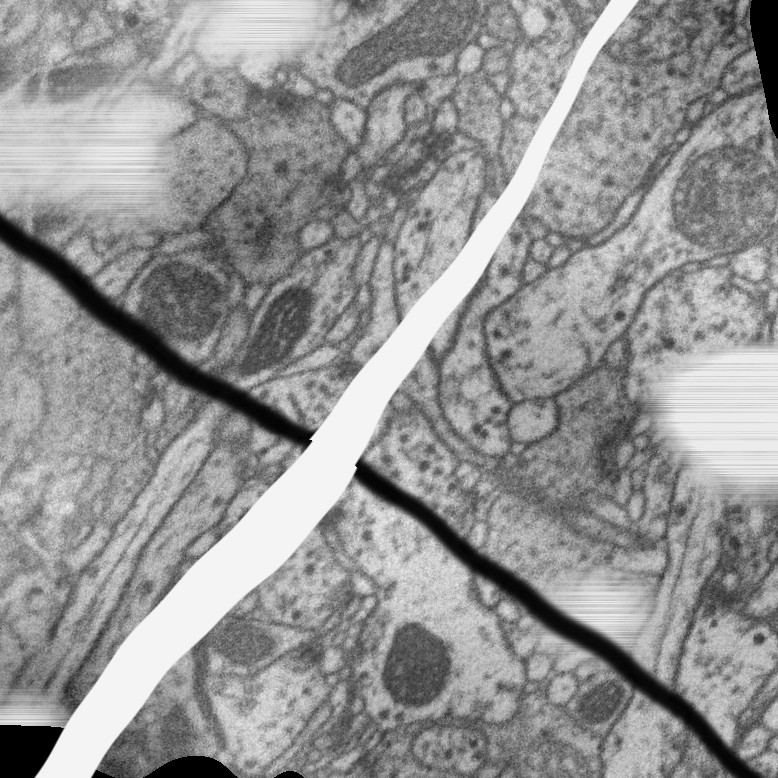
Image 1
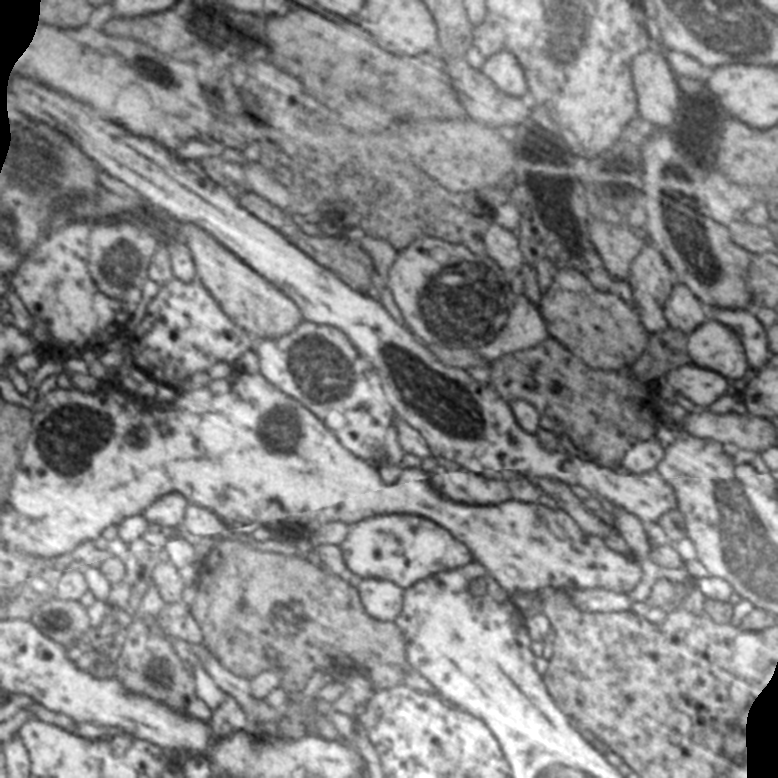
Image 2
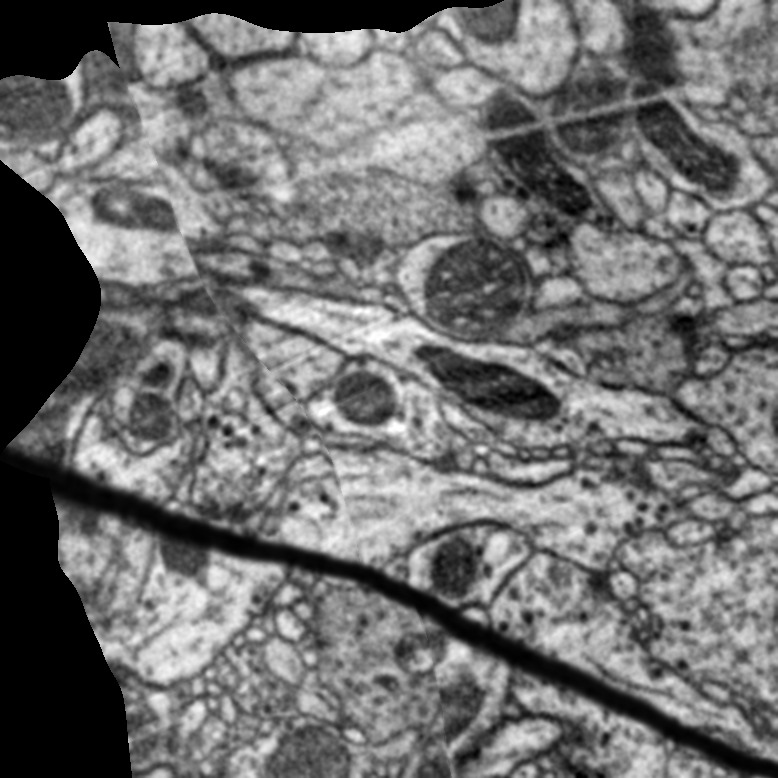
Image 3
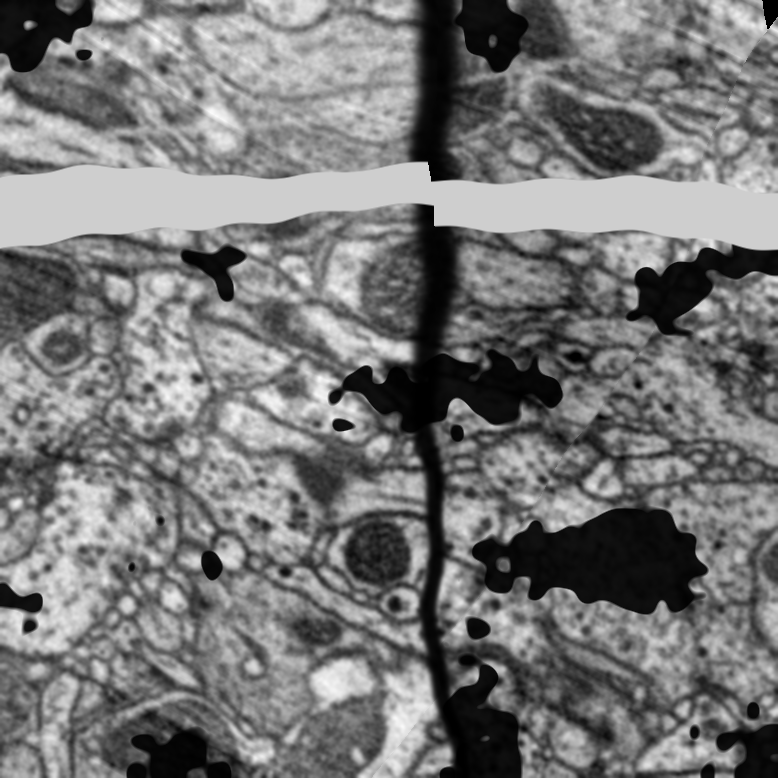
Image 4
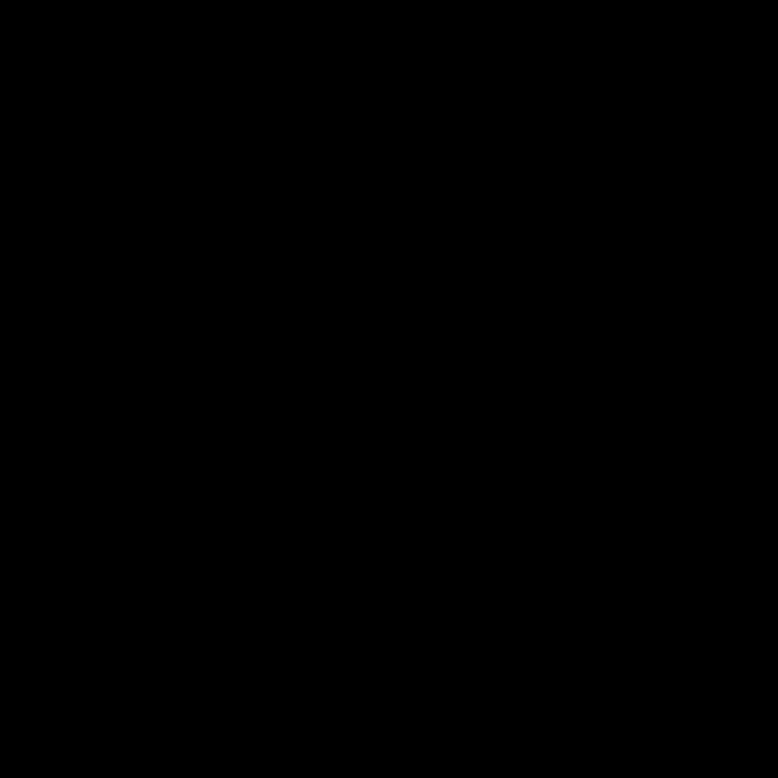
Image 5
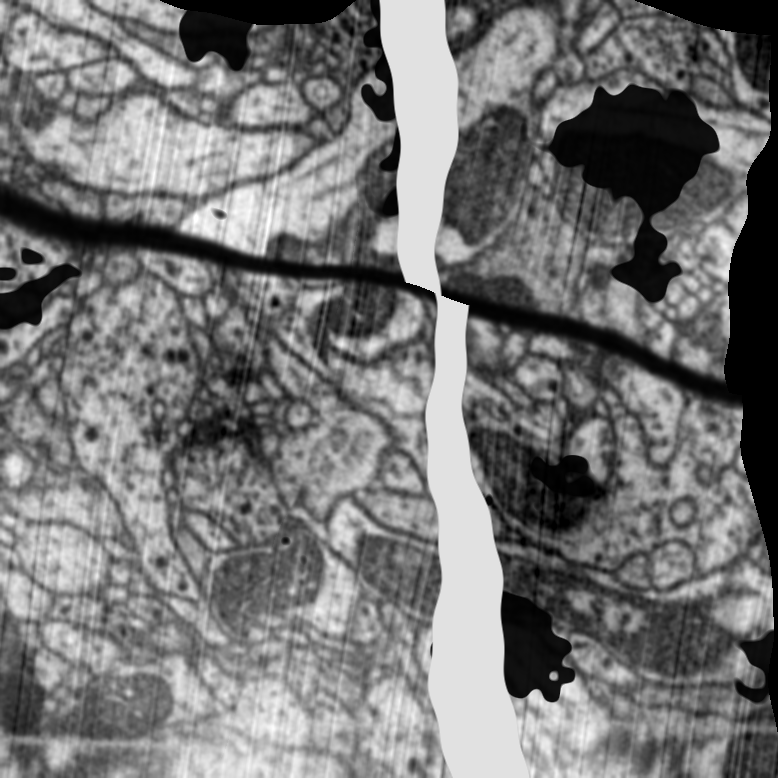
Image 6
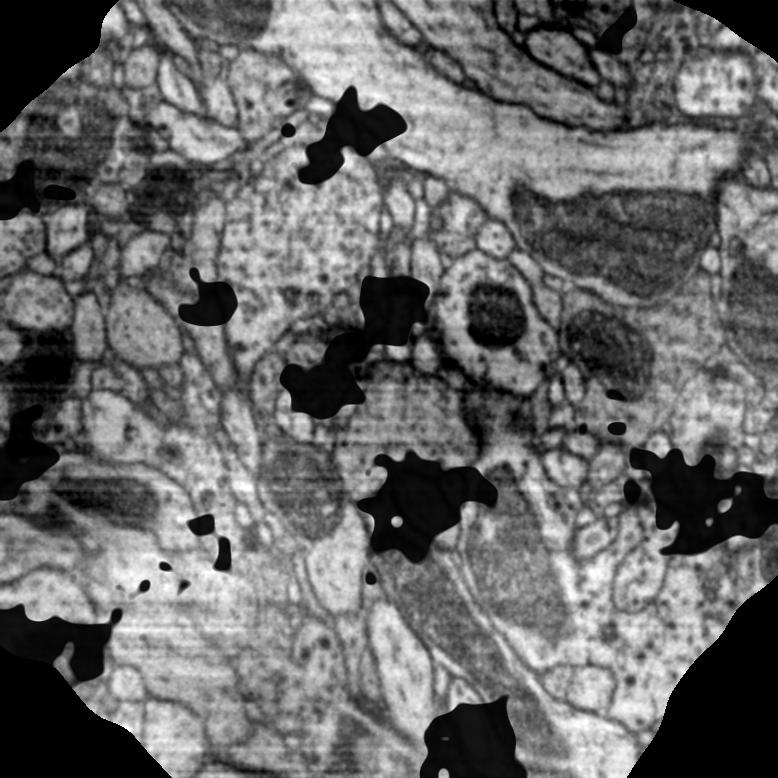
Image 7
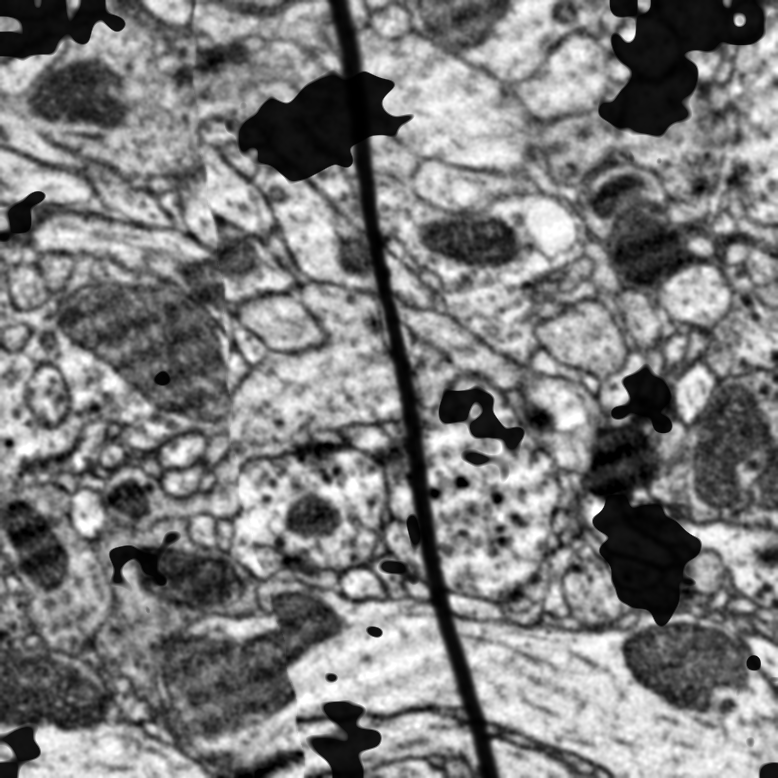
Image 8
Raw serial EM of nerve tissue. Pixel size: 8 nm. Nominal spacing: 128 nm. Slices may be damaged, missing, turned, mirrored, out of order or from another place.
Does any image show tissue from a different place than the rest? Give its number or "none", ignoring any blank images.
none

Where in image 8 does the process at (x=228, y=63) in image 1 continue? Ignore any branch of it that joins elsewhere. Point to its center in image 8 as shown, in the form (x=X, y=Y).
(x=696, y=297)

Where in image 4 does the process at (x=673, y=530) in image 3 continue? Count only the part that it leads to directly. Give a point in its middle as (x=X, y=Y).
(x=603, y=482)

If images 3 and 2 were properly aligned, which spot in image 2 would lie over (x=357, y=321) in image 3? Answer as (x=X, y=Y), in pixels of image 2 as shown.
(x=335, y=294)

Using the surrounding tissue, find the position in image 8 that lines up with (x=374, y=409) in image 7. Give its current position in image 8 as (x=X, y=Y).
(x=364, y=375)

